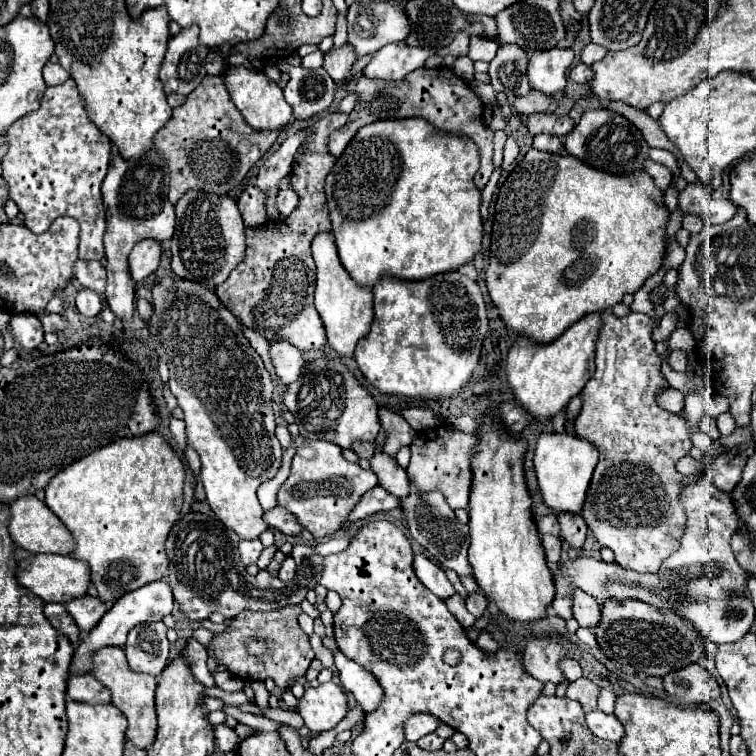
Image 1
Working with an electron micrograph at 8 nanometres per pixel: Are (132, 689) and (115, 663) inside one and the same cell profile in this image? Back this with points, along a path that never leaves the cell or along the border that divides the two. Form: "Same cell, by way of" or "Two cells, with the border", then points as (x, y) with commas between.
Same cell, by way of (119, 678)

